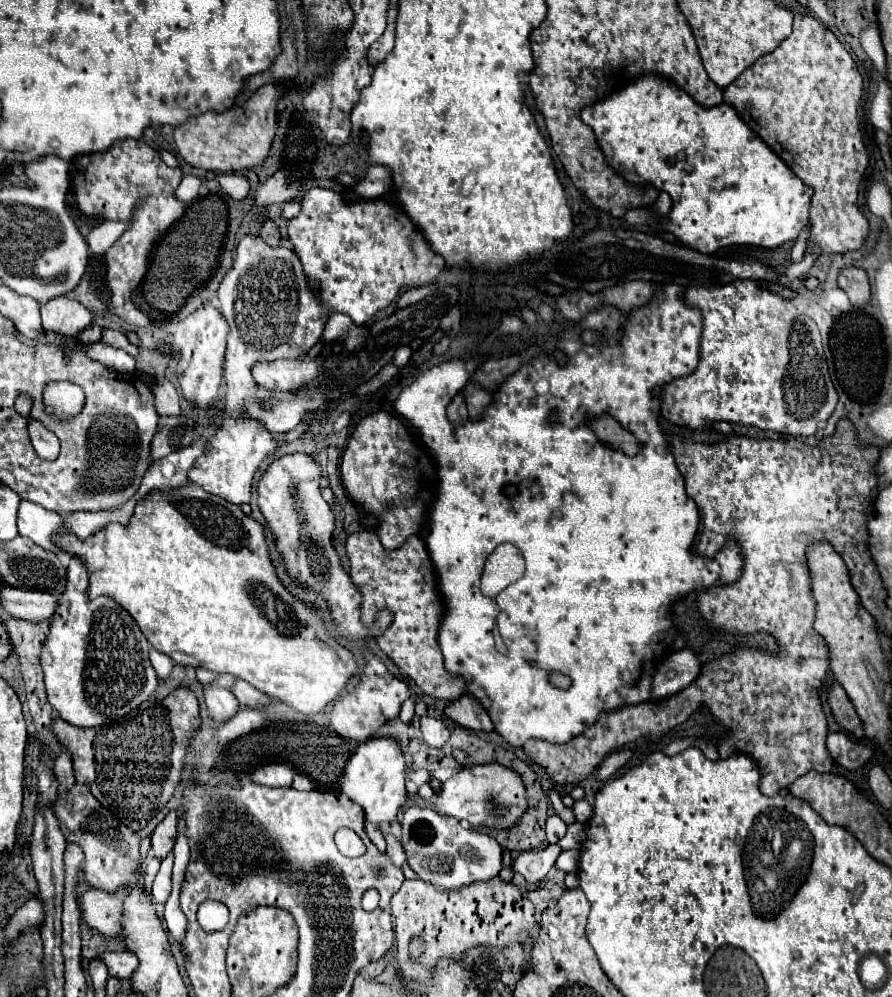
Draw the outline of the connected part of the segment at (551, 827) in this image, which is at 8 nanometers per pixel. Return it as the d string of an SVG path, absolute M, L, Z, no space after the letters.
M549 816L545 823L546 839L549 844L555 844L559 838L563 838L567 832L567 824L559 816Z

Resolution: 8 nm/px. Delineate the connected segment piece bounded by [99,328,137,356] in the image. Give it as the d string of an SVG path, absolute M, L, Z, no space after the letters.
M103 328L103 334L101 334L101 340L99 340L101 344L105 344L105 346L113 346L113 348L121 348L121 350L125 350L127 354L131 354L131 356L137 356L137 348L133 346L133 344L129 344L127 342L127 338L125 338L125 334L123 332L119 332L119 330L113 330L113 328Z

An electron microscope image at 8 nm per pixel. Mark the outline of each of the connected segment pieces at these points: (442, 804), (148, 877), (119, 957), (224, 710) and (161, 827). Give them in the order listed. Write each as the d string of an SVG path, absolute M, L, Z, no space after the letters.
M501 764L465 766L441 784L441 790L433 796L433 800L425 800L419 794L411 794L411 800L419 806L435 808L441 816L453 816L457 820L467 820L471 826L487 828L511 828L527 810L527 796L521 776Z
M152 857L147 860L146 862L146 867L145 867L145 874L144 874L144 879L145 879L145 889L147 892L149 892L149 895L151 895L151 888L152 888L152 883L153 880L155 879L155 876L157 874L157 871L160 868L161 860Z
M107 950L101 954L101 958L109 968L109 976L119 978L119 980L127 980L131 976L131 972L137 968L137 960L133 958L131 952L125 952L125 950L121 950L121 952Z
M207 684L207 686L203 686L203 696L205 696L205 704L207 704L211 716L219 724L227 722L239 708L237 698L227 688L221 688L221 686L215 686L215 684Z
M171 810L153 830L149 854L157 858L165 858L173 850L175 840L177 840L177 812Z

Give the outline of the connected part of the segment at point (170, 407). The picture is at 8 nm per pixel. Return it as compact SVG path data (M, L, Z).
M161 380L161 382L153 384L151 392L153 392L153 398L155 398L155 410L159 414L173 416L173 414L181 412L177 390L175 390L175 386L169 380Z

